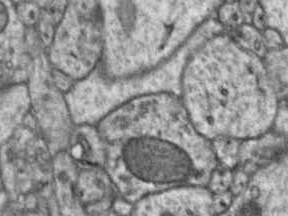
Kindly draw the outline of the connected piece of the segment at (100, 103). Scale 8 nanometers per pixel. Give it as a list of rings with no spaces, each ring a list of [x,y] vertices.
[[[210,16],[200,23],[185,42],[158,66],[145,72],[122,79],[108,78],[98,64],[85,78],[75,81],[70,90],[64,93],[70,117],[74,126],[89,124],[95,126],[104,116],[125,102],[142,95],[167,92],[180,97],[183,93],[182,74],[190,56],[207,40],[216,35],[229,33],[216,16]]]

